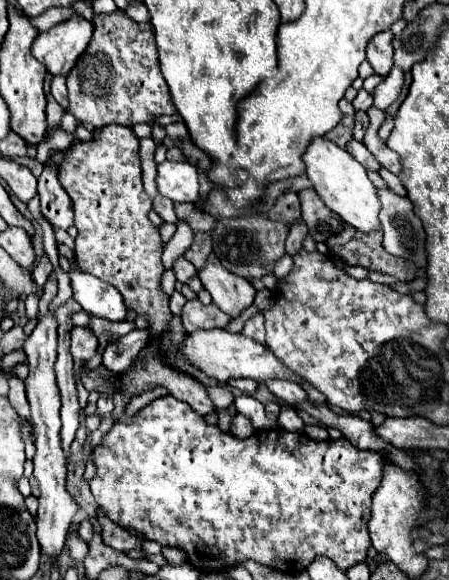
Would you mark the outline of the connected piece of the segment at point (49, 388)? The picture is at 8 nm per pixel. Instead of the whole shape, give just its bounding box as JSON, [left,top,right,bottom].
[25,311,81,557]

